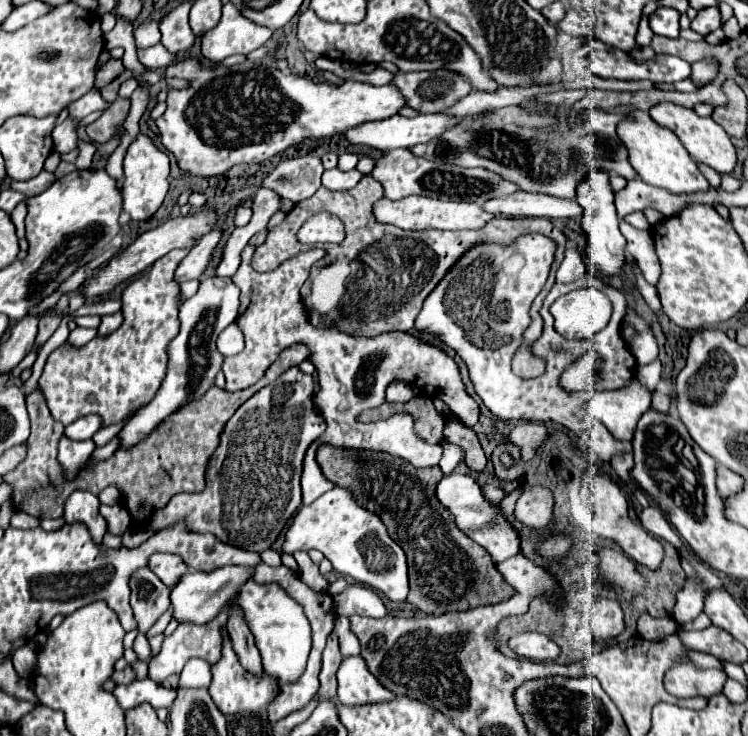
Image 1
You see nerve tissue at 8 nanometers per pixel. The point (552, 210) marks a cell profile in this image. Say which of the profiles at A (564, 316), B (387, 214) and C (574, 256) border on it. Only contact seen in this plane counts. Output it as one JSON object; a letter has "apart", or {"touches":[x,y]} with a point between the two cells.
{"A":"apart","B":{"touches":[486,210]},"C":"apart"}

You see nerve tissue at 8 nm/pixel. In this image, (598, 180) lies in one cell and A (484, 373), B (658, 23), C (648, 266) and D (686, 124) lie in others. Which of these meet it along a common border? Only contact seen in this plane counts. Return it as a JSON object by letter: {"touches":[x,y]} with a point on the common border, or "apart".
{"A":{"touches":[603,276]},"B":"apart","C":{"touches":[623,236]},"D":"apart"}

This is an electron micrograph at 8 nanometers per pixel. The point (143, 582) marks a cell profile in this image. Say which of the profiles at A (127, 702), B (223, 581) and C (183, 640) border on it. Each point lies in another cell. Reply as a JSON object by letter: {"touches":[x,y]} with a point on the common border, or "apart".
{"A":"apart","B":{"touches":[169,598]},"C":"apart"}

